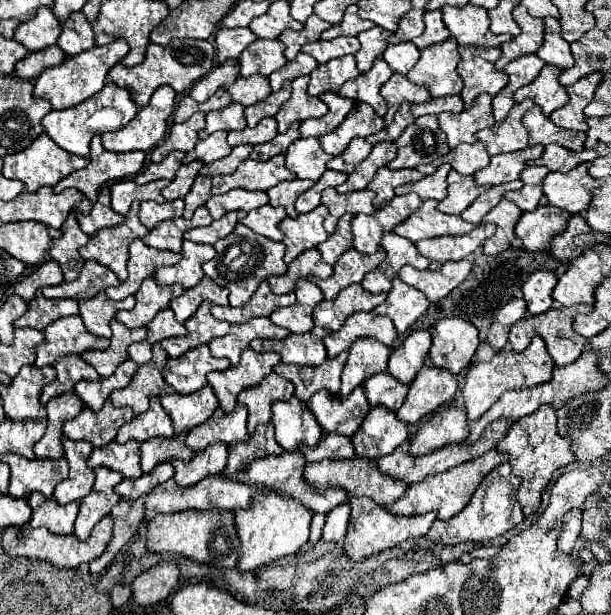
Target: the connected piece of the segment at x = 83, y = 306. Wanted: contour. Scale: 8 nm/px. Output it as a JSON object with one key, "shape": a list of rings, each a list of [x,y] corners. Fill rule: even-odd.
{"shape":[[[105,292],[79,302],[79,316],[83,318],[85,328],[101,338],[111,338],[109,322],[115,318],[119,310],[131,310],[135,306],[135,296],[127,296],[125,300],[111,300]]]}

